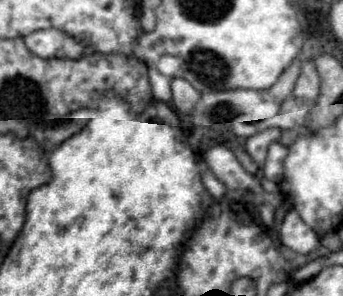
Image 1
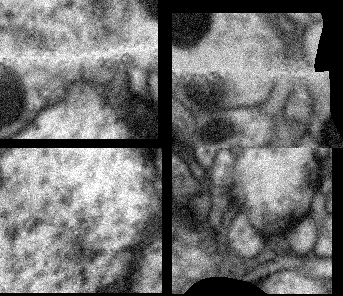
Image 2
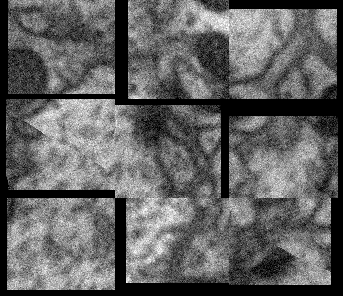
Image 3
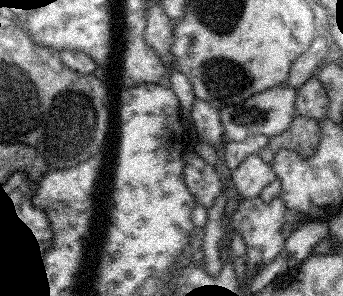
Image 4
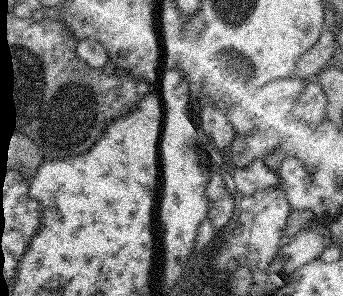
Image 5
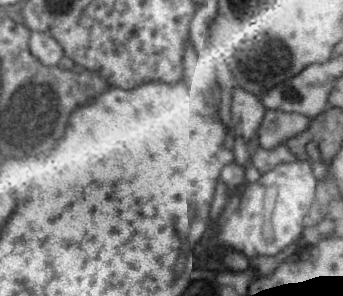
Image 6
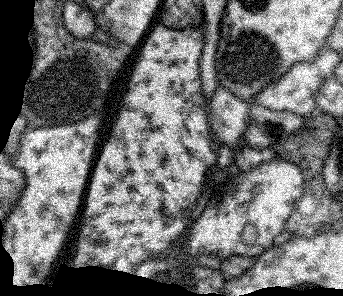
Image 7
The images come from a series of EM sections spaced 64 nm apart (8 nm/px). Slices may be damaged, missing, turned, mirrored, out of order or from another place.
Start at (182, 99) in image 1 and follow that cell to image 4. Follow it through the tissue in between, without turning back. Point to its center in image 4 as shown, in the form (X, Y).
(207, 119)

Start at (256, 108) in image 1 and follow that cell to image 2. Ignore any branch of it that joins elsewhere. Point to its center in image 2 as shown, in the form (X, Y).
(216, 132)

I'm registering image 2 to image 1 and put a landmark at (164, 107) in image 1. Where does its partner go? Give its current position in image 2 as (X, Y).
(141, 102)

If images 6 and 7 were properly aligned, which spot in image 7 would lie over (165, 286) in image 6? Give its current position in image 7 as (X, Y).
(144, 244)

